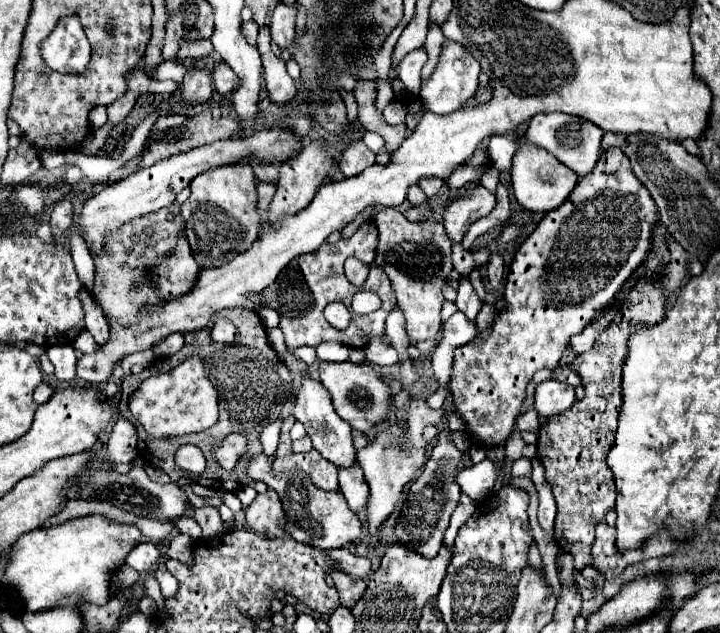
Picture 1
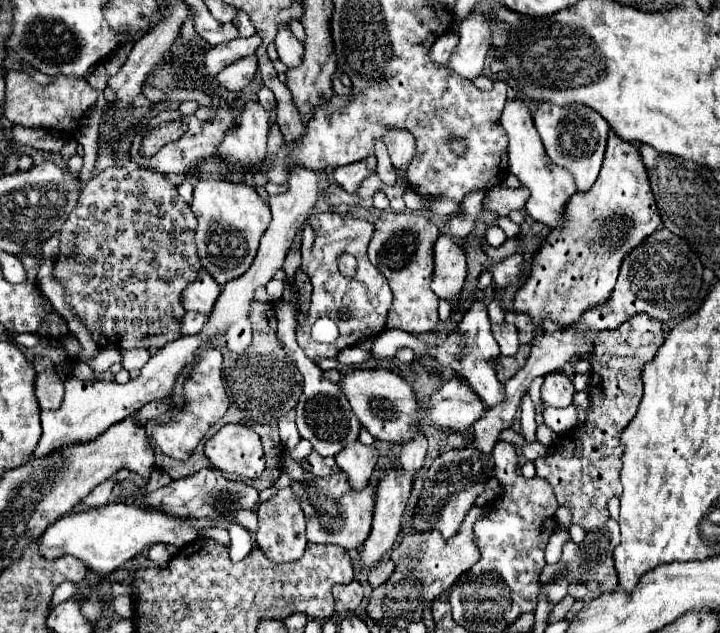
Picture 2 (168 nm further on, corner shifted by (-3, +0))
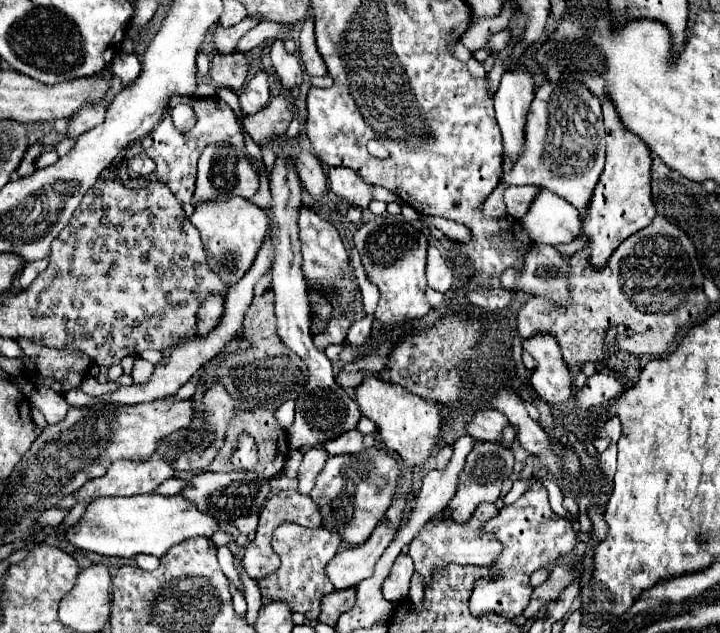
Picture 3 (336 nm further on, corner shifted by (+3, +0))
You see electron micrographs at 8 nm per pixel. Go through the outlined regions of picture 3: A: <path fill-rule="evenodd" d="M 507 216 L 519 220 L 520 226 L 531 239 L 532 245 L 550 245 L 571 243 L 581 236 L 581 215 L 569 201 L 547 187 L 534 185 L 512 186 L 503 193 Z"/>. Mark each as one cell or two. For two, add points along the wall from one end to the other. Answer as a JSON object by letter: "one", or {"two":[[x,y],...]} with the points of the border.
{"A":{"two":[[539,187],[527,211],[518,219]]}}

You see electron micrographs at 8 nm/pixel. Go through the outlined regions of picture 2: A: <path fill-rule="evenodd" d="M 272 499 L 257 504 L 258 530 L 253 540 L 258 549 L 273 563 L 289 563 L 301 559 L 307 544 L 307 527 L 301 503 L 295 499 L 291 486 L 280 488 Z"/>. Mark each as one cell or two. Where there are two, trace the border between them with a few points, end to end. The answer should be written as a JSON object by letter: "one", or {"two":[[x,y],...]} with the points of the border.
{"A":"one"}

